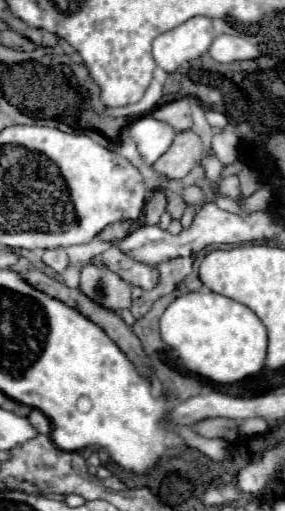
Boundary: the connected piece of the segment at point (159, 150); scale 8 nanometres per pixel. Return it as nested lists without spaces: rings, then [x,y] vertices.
[[[142,116],[128,126],[128,132],[138,148],[138,154],[146,164],[154,164],[172,144],[176,132],[150,116]]]

